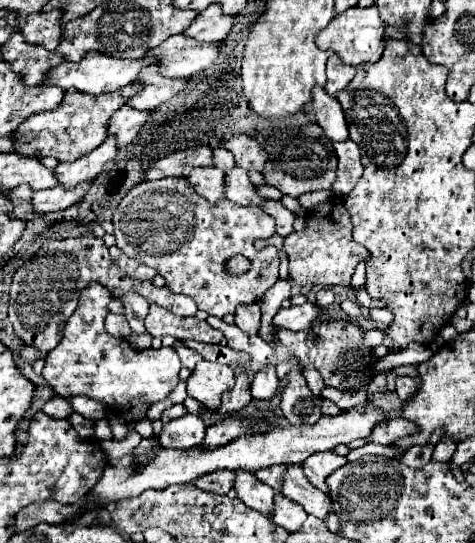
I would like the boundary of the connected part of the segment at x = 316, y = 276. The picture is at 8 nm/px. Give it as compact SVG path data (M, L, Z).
M331 196L327 202L317 204L313 208L313 212L307 212L307 226L301 232L291 232L291 236L285 238L283 250L289 256L289 276L291 280L295 280L299 286L307 286L307 284L317 284L317 286L349 286L349 280L355 272L355 266L359 262L367 262L369 260L369 252L357 244L351 236L351 218L347 216L347 208L343 208L343 198L341 196Z

